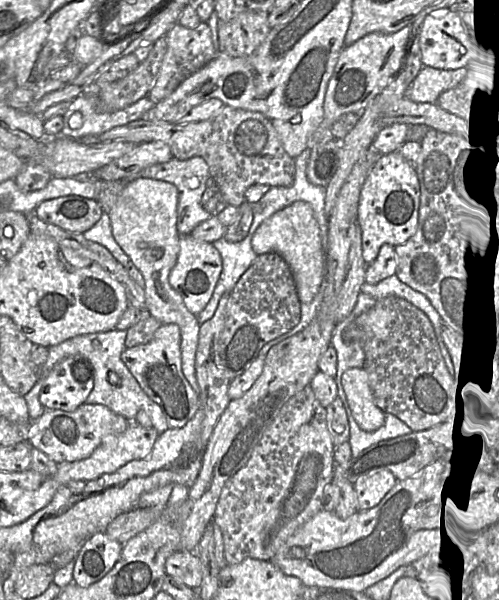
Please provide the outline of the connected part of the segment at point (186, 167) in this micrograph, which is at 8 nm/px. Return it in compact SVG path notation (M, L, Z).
M195 156L186 160L172 157L167 162L148 166L125 179L120 179L120 181L131 182L139 178L162 180L173 184L177 188L177 231L180 236L190 234L197 225L212 217L212 214L205 211L201 204L202 195L210 184L209 167L202 157Z

